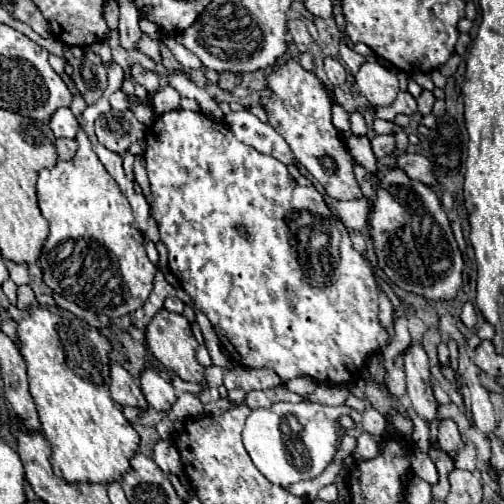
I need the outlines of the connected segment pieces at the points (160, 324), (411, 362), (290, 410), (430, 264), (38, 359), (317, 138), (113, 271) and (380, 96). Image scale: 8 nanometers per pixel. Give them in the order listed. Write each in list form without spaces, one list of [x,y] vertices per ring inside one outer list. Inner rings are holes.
[[[166,309],[158,311],[154,315],[154,319],[150,321],[150,325],[148,325],[146,339],[148,339],[150,353],[158,359],[158,363],[164,365],[174,375],[178,375],[182,381],[192,381],[192,383],[204,383],[206,381],[204,379],[204,367],[196,359],[198,341],[194,339],[192,327],[190,327],[190,323],[188,323],[188,319],[184,315],[170,313]]]
[[[412,343],[404,353],[404,369],[408,383],[408,397],[414,405],[414,411],[426,423],[436,419],[438,403],[432,393],[432,375],[428,365],[428,355],[420,343]]]
[[[274,403],[272,407],[254,409],[244,425],[244,447],[258,471],[274,485],[288,487],[302,479],[320,475],[336,455],[336,421],[340,407],[302,403]]]
[[[392,169],[388,171],[380,183],[378,183],[378,199],[372,205],[372,239],[374,239],[374,251],[378,257],[378,265],[382,267],[384,275],[396,283],[398,287],[402,287],[404,291],[422,295],[424,299],[454,299],[460,285],[462,285],[462,253],[456,245],[456,239],[452,235],[450,229],[450,221],[440,205],[440,199],[436,197],[436,193],[418,181],[412,181],[402,169]]]
[[[34,309],[32,315],[18,321],[20,353],[28,365],[30,393],[34,397],[42,433],[52,445],[52,467],[54,473],[66,483],[112,483],[122,481],[130,467],[132,455],[138,451],[140,435],[116,407],[110,397],[110,365],[108,351],[110,341],[98,331],[82,325],[78,317],[56,315],[48,309]]]
[[[292,59],[286,65],[276,67],[272,75],[268,75],[268,87],[272,91],[272,97],[262,99],[268,123],[286,139],[296,161],[302,163],[322,183],[330,199],[346,201],[362,197],[360,187],[354,179],[352,157],[348,155],[338,131],[332,125],[332,101],[320,79]]]
[[[84,129],[78,131],[76,141],[78,151],[74,159],[58,161],[52,169],[42,169],[38,175],[38,205],[42,215],[50,221],[50,235],[38,263],[44,273],[44,283],[54,291],[60,289],[64,299],[74,301],[82,309],[116,319],[130,315],[144,305],[152,291],[156,267],[144,251],[144,237],[132,215],[126,195],[92,151]]]
[[[366,61],[360,65],[360,71],[356,75],[356,87],[374,107],[392,105],[400,91],[396,75],[376,61]]]

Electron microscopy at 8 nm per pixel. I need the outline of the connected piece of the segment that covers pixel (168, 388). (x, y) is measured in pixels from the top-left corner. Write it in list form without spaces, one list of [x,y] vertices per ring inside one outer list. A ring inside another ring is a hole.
[[[152,369],[142,371],[140,387],[142,387],[142,393],[144,393],[148,405],[154,407],[156,411],[166,411],[168,413],[178,399],[174,387],[166,379],[162,379],[158,373],[154,373]]]

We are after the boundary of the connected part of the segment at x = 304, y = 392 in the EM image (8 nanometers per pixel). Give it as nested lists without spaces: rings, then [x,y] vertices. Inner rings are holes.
[[[298,377],[298,379],[292,379],[286,383],[286,389],[302,395],[302,397],[308,397],[314,389],[316,389],[316,383],[310,379],[310,377]]]

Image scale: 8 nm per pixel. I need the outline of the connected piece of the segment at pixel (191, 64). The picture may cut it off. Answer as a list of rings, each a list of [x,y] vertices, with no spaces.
[[[162,39],[162,41],[170,47],[170,51],[174,53],[174,57],[178,59],[178,63],[180,63],[182,67],[186,67],[186,69],[202,69],[200,59],[198,59],[194,53],[190,53],[184,45],[180,45],[178,41],[168,41],[168,39]]]

